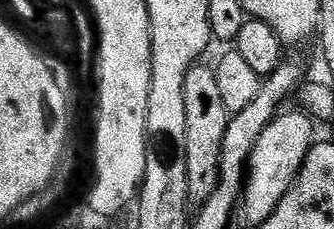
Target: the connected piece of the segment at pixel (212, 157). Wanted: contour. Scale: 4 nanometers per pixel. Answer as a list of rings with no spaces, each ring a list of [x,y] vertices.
[[[198,62],[191,70],[187,70],[187,82],[183,82],[183,98],[187,105],[187,190],[190,201],[200,206],[207,202],[207,198],[211,198],[211,194],[215,194],[215,186],[219,186],[223,134],[227,134],[231,113],[223,103],[223,94],[219,90],[219,82],[215,82],[213,68],[205,65],[205,62]]]

